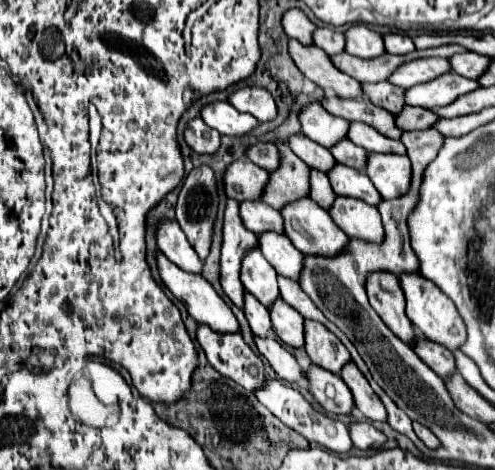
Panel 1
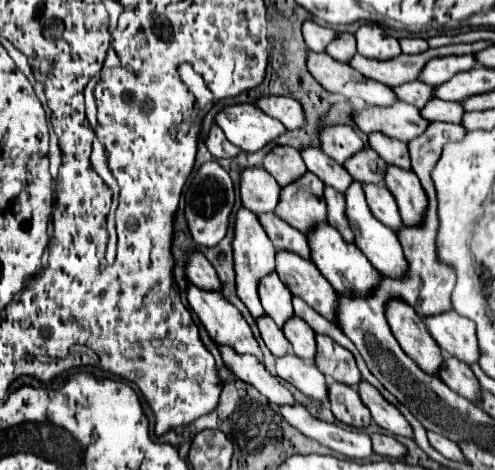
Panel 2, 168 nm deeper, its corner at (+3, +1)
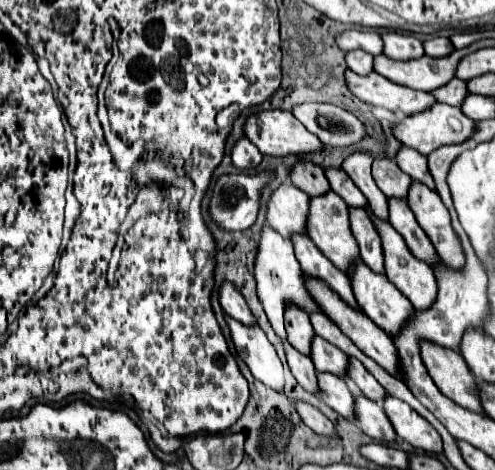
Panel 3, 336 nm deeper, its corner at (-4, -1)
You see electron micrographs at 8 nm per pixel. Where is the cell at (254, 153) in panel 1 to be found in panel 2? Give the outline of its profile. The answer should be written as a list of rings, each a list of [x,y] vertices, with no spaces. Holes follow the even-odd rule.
[[[276,145],[266,155],[264,169],[278,181],[280,187],[286,187],[288,183],[294,183],[296,179],[300,179],[300,175],[304,175],[306,165],[298,149]]]

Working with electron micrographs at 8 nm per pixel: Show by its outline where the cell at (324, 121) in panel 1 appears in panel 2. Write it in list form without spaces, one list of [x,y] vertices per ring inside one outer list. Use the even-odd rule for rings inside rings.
[[[348,125],[324,127],[320,133],[320,145],[322,151],[340,165],[344,165],[352,155],[364,149],[362,139]]]

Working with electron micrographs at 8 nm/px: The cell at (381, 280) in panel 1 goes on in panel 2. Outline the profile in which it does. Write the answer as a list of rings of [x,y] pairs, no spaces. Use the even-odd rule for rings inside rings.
[[[392,301],[386,309],[390,329],[404,349],[404,353],[428,375],[438,377],[440,363],[444,363],[442,349],[432,339],[424,319],[406,303]]]

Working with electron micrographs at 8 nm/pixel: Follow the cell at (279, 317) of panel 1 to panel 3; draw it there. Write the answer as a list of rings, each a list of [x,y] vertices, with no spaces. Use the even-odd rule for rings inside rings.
[[[319,335],[311,341],[311,361],[317,371],[327,371],[339,377],[345,377],[347,373],[347,355]]]

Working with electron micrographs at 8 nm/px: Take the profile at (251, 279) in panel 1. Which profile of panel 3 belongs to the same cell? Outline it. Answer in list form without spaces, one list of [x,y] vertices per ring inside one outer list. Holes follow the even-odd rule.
[[[287,305],[285,309],[285,331],[287,331],[287,341],[301,353],[309,355],[309,345],[311,345],[311,337],[315,335],[311,323],[309,323],[309,315],[299,307],[299,305]]]

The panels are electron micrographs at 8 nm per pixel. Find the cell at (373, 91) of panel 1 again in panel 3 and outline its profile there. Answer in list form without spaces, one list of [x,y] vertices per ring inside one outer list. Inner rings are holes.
[[[451,79],[447,85],[443,85],[443,87],[435,89],[435,91],[431,91],[431,95],[433,95],[439,103],[447,103],[447,105],[451,105],[451,107],[459,107],[469,93],[467,93],[465,81]]]

